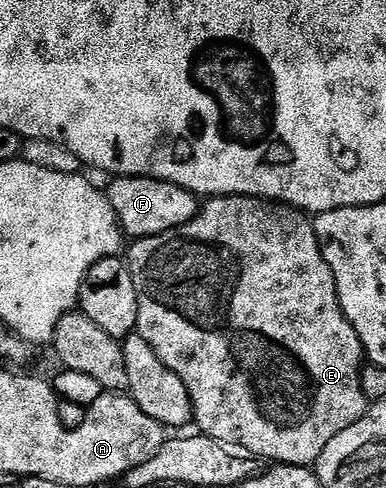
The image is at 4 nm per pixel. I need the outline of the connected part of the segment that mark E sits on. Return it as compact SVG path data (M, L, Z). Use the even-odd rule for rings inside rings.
M221 195L209 198L201 206L200 213L186 225L161 235L135 240L131 245L132 248L127 248L128 255L126 251L126 262L130 277L134 277L134 293L138 293L136 331L144 338L146 345L154 349L166 369L173 371L182 381L192 402L192 419L200 426L197 427L199 434L214 441L242 445L242 449L250 449L250 453L272 465L285 463L312 467L322 457L322 449L326 449L326 445L330 445L330 441L334 441L342 429L350 429L350 425L364 416L366 400L360 387L362 364L366 359L364 346L354 325L350 325L342 313L334 273L330 273L330 265L326 265L322 257L313 220L305 212L250 195Z

